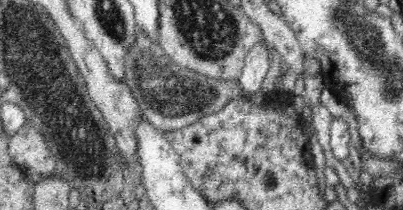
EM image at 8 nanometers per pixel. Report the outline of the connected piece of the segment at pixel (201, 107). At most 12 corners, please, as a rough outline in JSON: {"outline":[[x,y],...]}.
{"outline":[[137,28],[124,83],[177,130],[221,110],[238,81],[180,71]]}

